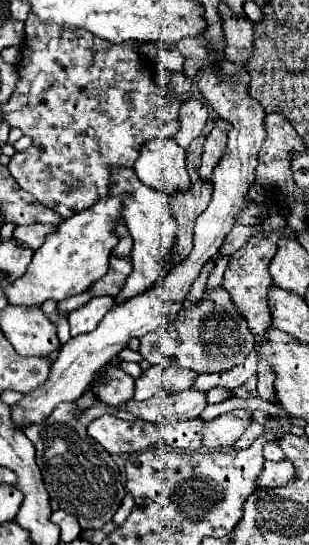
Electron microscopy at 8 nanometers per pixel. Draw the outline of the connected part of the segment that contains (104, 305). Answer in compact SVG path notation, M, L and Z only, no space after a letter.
M93 297L87 305L75 309L69 313L69 325L71 325L71 335L81 335L93 331L103 315L115 305L113 297Z

